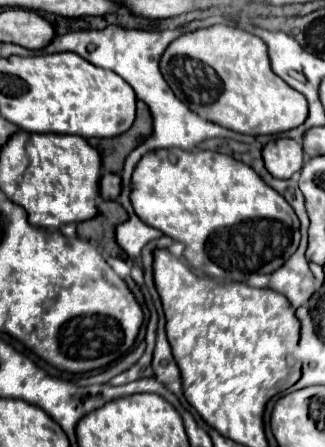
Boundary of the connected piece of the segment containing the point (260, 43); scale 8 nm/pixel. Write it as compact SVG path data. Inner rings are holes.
M214 24L182 34L166 48L160 70L188 108L240 134L282 134L308 118L306 98L272 72L264 40L242 28Z

